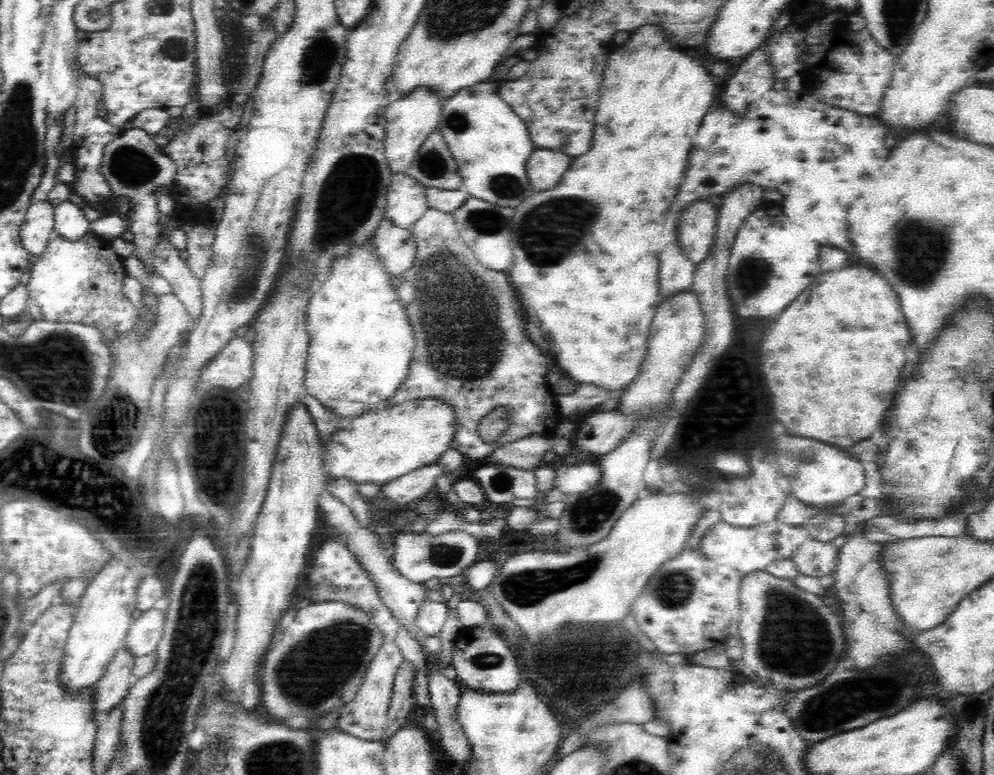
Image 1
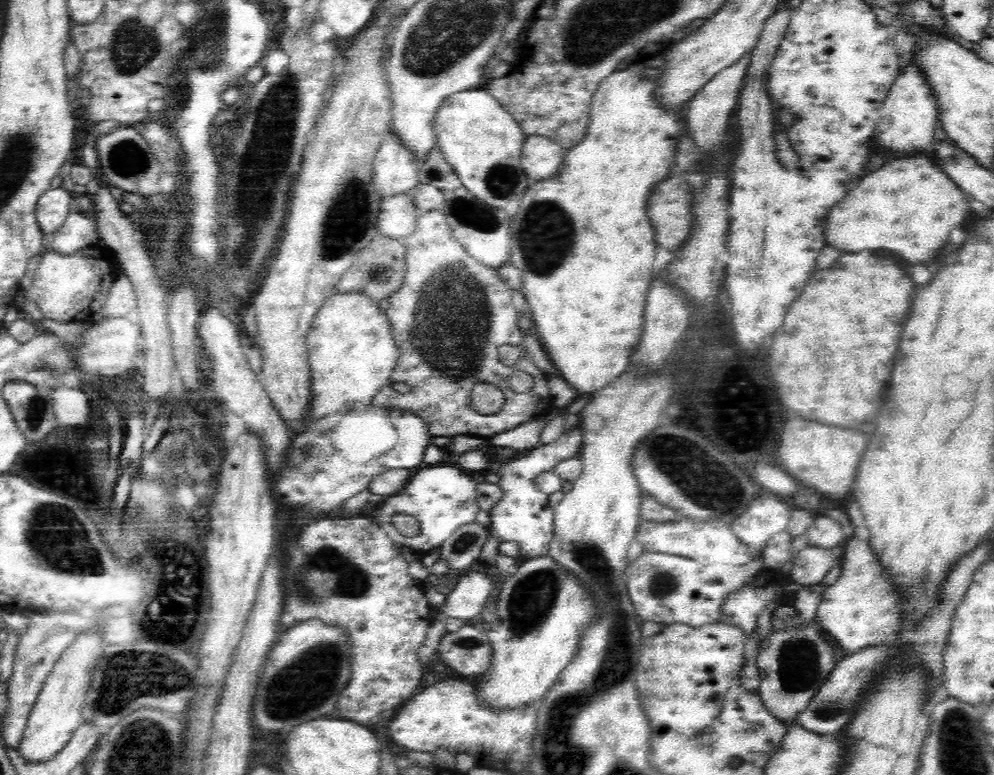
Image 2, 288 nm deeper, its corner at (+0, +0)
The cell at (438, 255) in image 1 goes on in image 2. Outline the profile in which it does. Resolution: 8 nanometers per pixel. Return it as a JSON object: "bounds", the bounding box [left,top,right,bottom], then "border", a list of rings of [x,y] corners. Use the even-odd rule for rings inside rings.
{"bounds":[372,210,556,442],"border":[[[432,210],[426,212],[418,218],[416,230],[402,240],[402,244],[406,246],[406,272],[404,272],[404,280],[400,292],[396,292],[390,298],[390,306],[386,310],[386,316],[390,320],[390,328],[392,328],[392,338],[398,344],[398,352],[400,352],[400,360],[396,364],[396,370],[390,376],[390,382],[374,396],[372,404],[378,408],[390,408],[390,410],[410,410],[416,412],[422,420],[428,422],[428,432],[430,436],[434,436],[436,442],[446,442],[448,438],[454,436],[474,436],[474,438],[490,438],[508,430],[514,430],[526,422],[532,422],[534,418],[540,418],[548,412],[552,412],[556,408],[554,404],[554,396],[550,392],[546,374],[528,358],[522,356],[518,358],[518,364],[514,366],[504,366],[498,358],[498,346],[502,344],[512,344],[518,346],[516,334],[520,332],[518,326],[508,328],[508,336],[504,338],[504,330],[494,332],[492,328],[492,306],[490,306],[490,296],[488,296],[488,288],[494,288],[492,282],[496,282],[496,268],[482,264],[480,260],[472,258],[466,248],[462,248],[462,244],[452,236],[452,230],[448,226],[446,216],[440,210]],[[518,370],[528,372],[534,378],[534,386],[528,392],[512,392],[508,386],[508,380],[512,374],[516,374]],[[478,382],[486,382],[486,384],[494,384],[496,388],[502,390],[506,402],[504,408],[496,414],[476,414],[476,412],[468,412],[470,406],[470,394],[472,388]]]}

